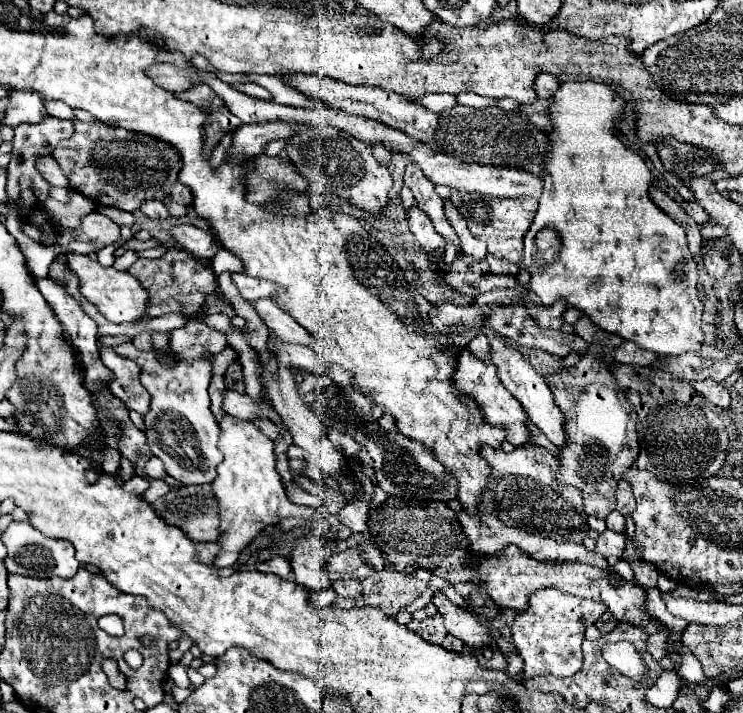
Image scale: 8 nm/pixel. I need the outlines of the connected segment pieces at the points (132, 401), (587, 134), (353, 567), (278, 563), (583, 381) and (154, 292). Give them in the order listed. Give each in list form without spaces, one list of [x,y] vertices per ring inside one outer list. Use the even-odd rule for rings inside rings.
[[[99,347],[101,361],[115,373],[115,379],[109,383],[111,393],[121,399],[127,409],[137,411],[141,417],[149,411],[149,393],[139,383],[139,371],[135,361],[129,361],[125,357],[119,357],[113,347]]]
[[[585,81],[563,83],[559,87],[549,107],[553,129],[547,135],[553,139],[553,151],[545,157],[545,189],[539,199],[535,221],[525,235],[523,265],[531,279],[525,287],[487,291],[485,295],[475,297],[467,307],[451,303],[447,307],[435,305],[429,311],[429,325],[437,333],[449,335],[455,345],[467,345],[479,335],[479,327],[485,323],[491,309],[513,305],[525,289],[529,289],[537,293],[543,305],[565,301],[569,307],[587,315],[599,329],[633,341],[645,351],[671,357],[701,349],[703,303],[697,295],[697,257],[687,247],[683,227],[653,207],[647,191],[649,181],[653,179],[645,161],[615,137],[615,119],[621,117],[623,105],[625,101],[621,95],[603,83]]]
[[[351,547],[351,549],[333,553],[331,557],[327,557],[325,571],[327,571],[329,579],[335,581],[335,579],[365,579],[375,569],[369,567],[367,563],[363,563],[359,547]]]
[[[273,557],[273,559],[265,561],[265,563],[257,563],[255,567],[257,567],[261,573],[275,573],[275,575],[279,575],[281,579],[287,579],[287,575],[289,575],[289,571],[291,571],[291,565],[287,563],[285,557]]]
[[[595,355],[579,359],[577,365],[557,375],[545,377],[555,395],[555,405],[563,413],[565,447],[559,453],[557,481],[577,487],[583,493],[583,511],[591,517],[605,519],[615,509],[615,489],[621,475],[635,463],[639,443],[635,433],[635,409],[625,399],[623,387],[601,367]]]
[[[167,249],[167,253],[161,259],[137,259],[127,271],[133,277],[137,277],[141,285],[151,293],[149,303],[151,317],[159,317],[165,313],[179,313],[191,317],[197,311],[201,311],[209,295],[217,293],[215,273],[201,264],[199,259],[193,259],[193,255],[189,255],[183,249]]]

